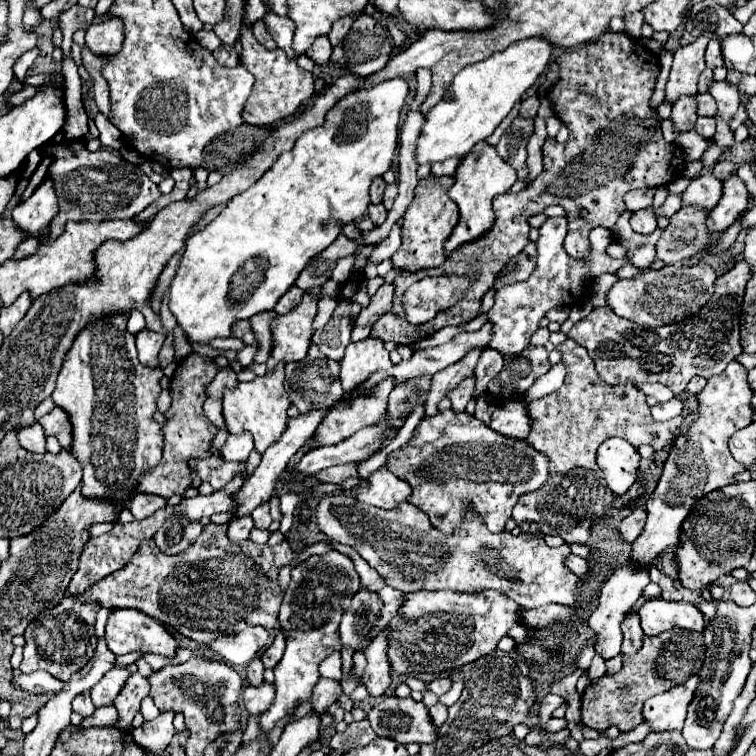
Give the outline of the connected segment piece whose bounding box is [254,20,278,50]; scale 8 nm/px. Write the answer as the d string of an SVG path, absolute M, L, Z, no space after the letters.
M256 20L254 22L254 38L264 46L264 48L268 48L268 50L276 50L278 46L276 46L276 42L270 38L270 34L266 32L266 24L262 22L262 20Z

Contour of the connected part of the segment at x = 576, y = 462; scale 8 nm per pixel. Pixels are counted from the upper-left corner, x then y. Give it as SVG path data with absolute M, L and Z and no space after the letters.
M564 340L556 350L562 354L562 362L568 370L564 386L528 404L534 422L532 432L526 436L526 442L550 456L550 478L546 486L518 500L512 518L516 522L528 520L548 524L540 526L542 534L562 536L566 544L586 544L594 522L612 510L612 498L596 462L598 446L612 436L620 436L634 446L650 444L654 450L662 450L674 444L684 418L676 416L668 422L654 422L646 404L646 394L636 386L610 386L602 382L594 370L594 360L574 340Z

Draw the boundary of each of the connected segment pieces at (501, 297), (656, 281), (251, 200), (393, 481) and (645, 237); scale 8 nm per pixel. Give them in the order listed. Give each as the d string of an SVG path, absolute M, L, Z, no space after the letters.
M548 218L540 226L540 238L538 244L538 262L532 276L524 282L504 286L496 292L496 304L488 312L488 320L494 322L494 338L490 340L490 348L502 350L504 354L520 354L528 344L530 336L538 330L538 322L546 316L548 310L560 308L560 306L574 306L578 304L586 294L586 282L592 282L600 274L616 274L618 268L630 264L626 258L616 260L606 254L606 248L614 242L612 230L596 226L590 232L590 242L594 246L594 254L588 262L578 262L572 256L566 254L562 242L566 236L568 218Z
M696 264L692 268L688 266L664 266L660 270L648 270L642 272L630 280L618 280L612 290L608 292L608 306L614 308L616 314L622 318L628 318L642 326L664 326L680 322L682 318L688 318L696 314L706 302L710 302L714 294L714 282L716 272L710 264Z
M392 78L392 80L384 80L380 82L378 86L370 88L370 90L356 90L354 94L348 94L346 98L342 98L328 114L324 126L318 126L318 128L312 128L308 132L304 132L294 148L290 152L282 152L280 158L274 162L274 166L254 184L250 186L248 190L244 190L242 194L234 196L226 208L202 230L194 232L188 240L186 240L186 250L180 258L180 266L176 270L176 276L170 284L170 300L168 300L168 306L170 306L170 312L176 316L178 320L178 326L184 330L184 334L188 336L188 340L192 344L210 344L214 338L230 338L232 336L232 326L238 318L250 318L252 314L258 314L258 312L266 312L266 310L272 310L276 306L276 302L288 292L288 288L296 282L298 274L306 268L306 264L316 256L320 254L322 250L326 250L336 238L338 234L342 232L342 228L352 222L352 220L360 220L364 214L366 214L366 208L370 204L370 184L372 184L372 178L374 176L380 176L384 174L390 166L392 166L392 160L394 160L394 152L396 152L396 146L398 146L398 122L400 122L400 110L406 102L406 94L408 94L408 82L404 78Z
M380 468L370 474L370 488L358 488L356 492L360 502L372 504L376 508L392 510L408 500L408 496L412 494L412 488L404 480L388 472L386 468Z
M629 210L620 214L620 218L614 226L614 236L618 242L622 242L628 248L628 258L632 264L636 264L640 268L648 268L656 260L656 242L662 234L662 228L656 228L652 234L638 234L632 230L630 218Z

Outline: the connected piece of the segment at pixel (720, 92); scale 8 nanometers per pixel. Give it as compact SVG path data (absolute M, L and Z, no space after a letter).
M714 82L708 92L714 96L716 104L718 104L718 114L722 122L730 122L740 106L740 90L738 86L730 84L730 82Z

